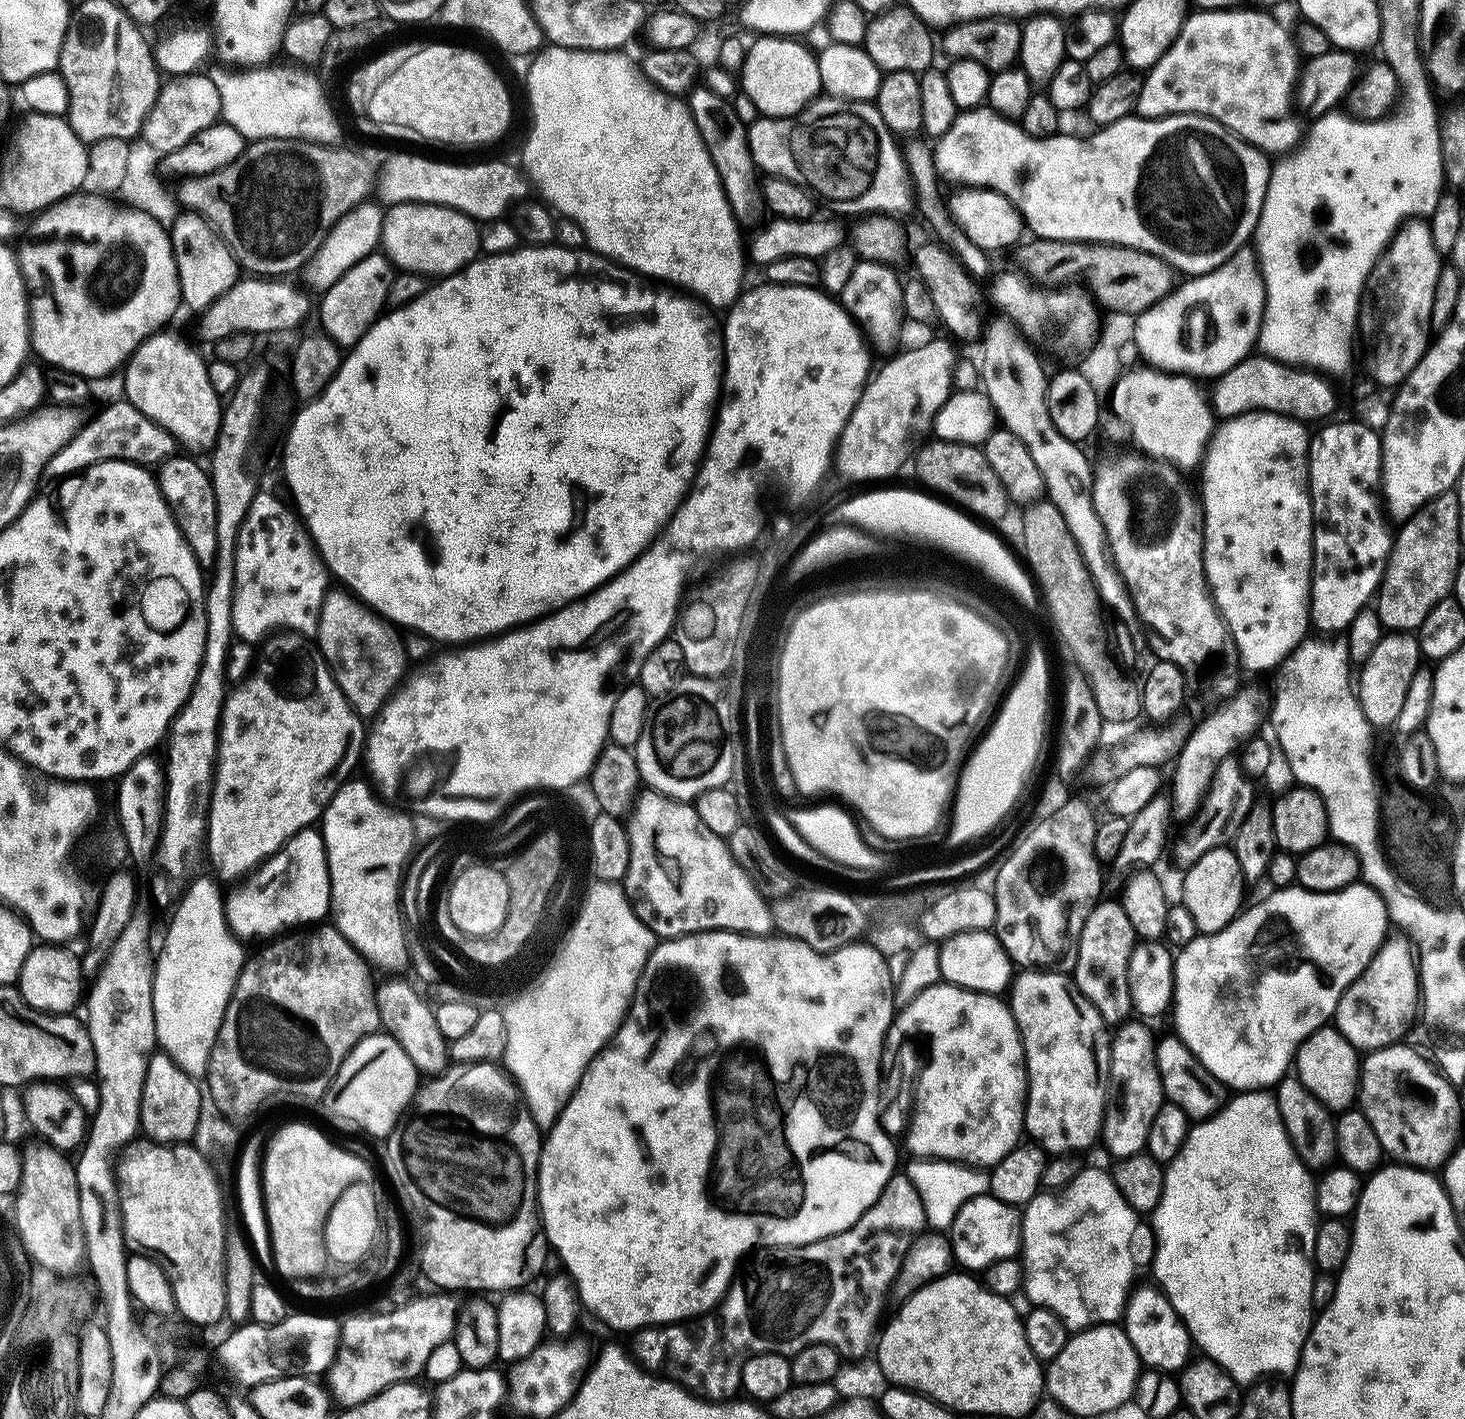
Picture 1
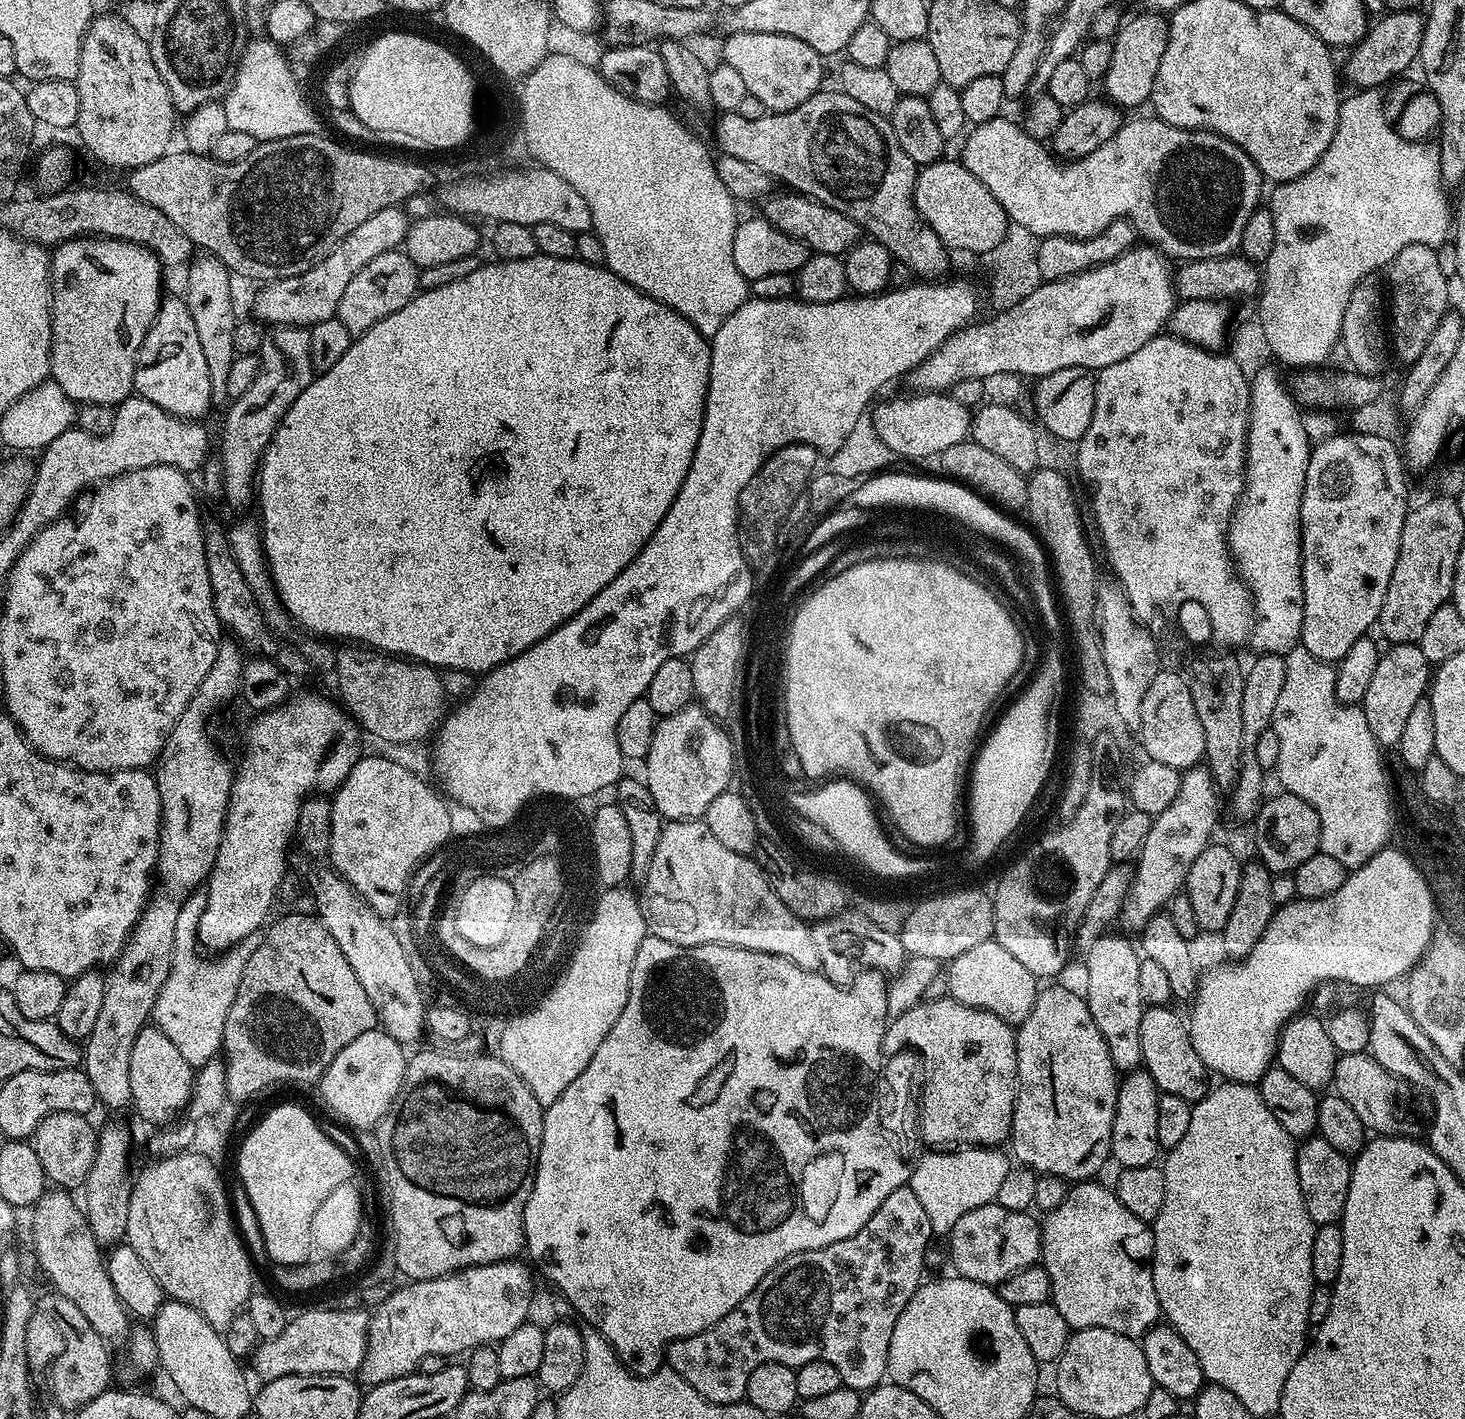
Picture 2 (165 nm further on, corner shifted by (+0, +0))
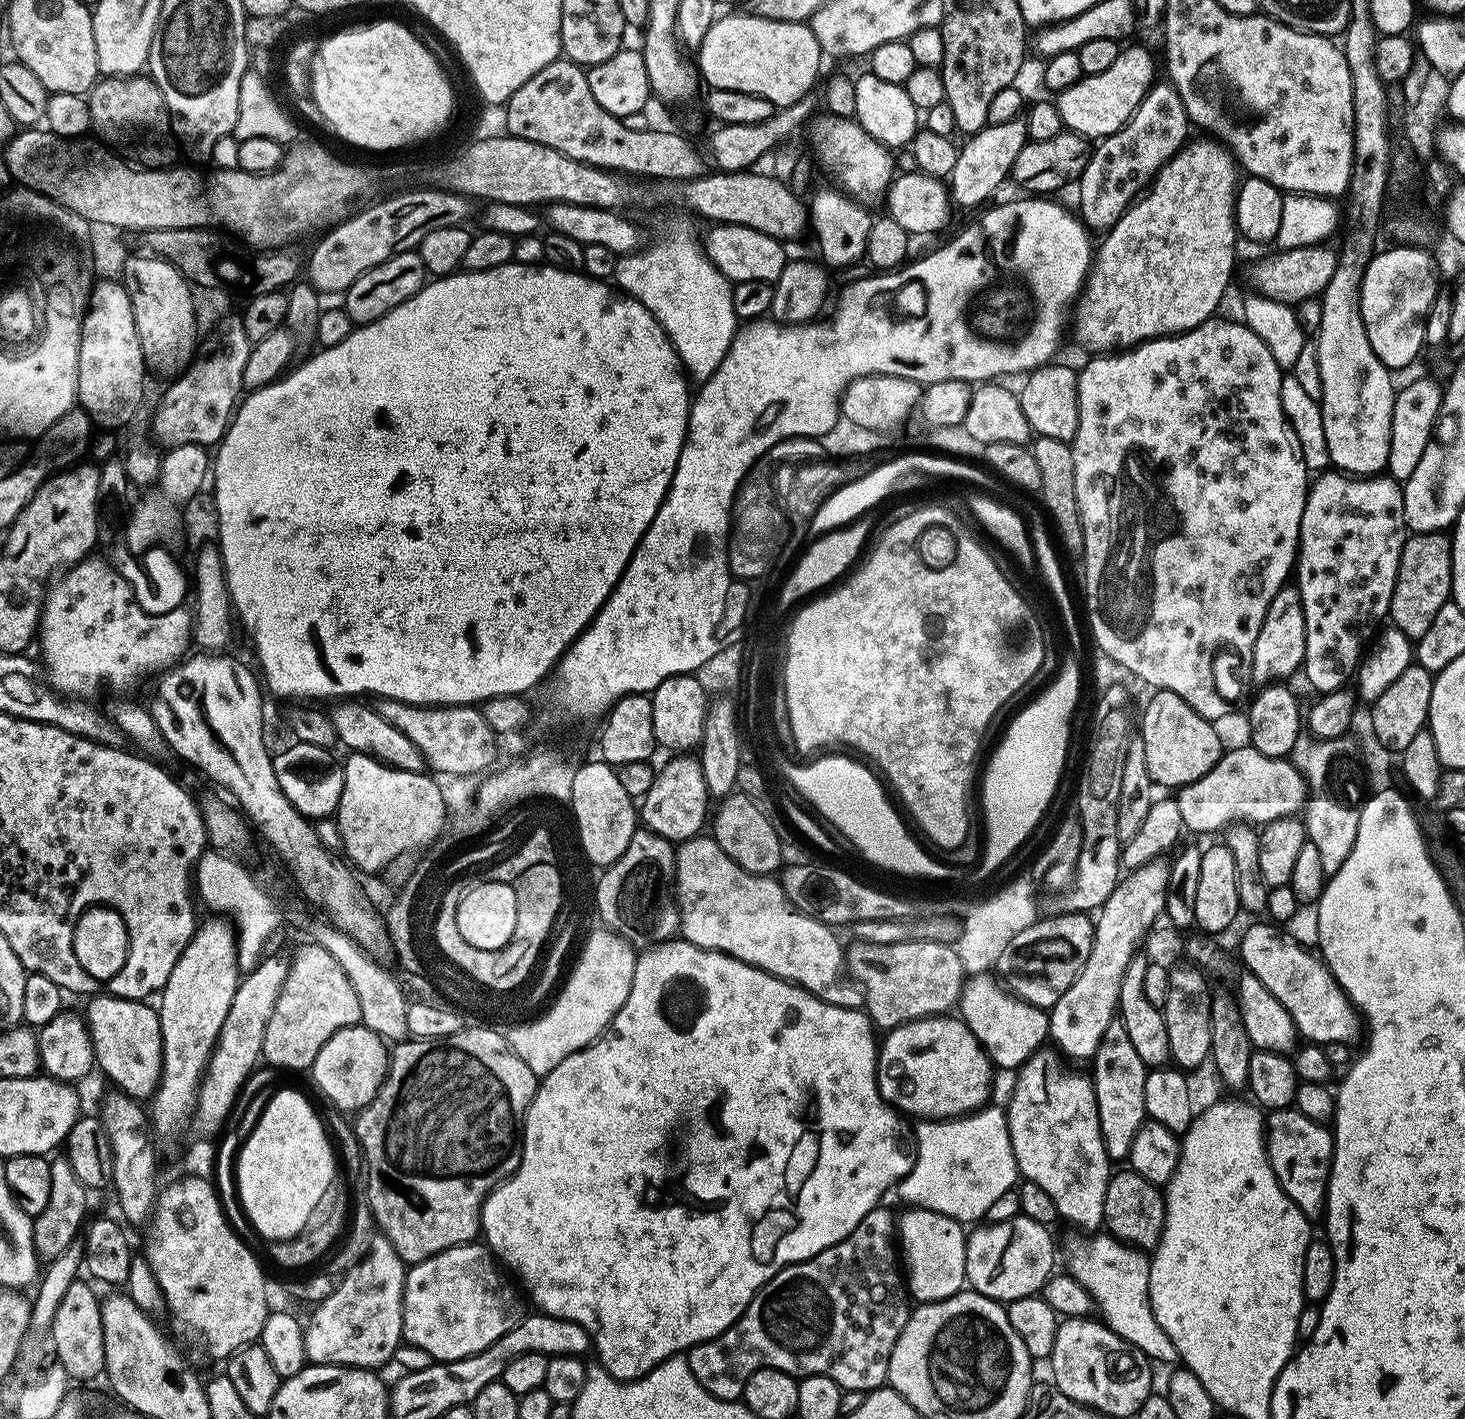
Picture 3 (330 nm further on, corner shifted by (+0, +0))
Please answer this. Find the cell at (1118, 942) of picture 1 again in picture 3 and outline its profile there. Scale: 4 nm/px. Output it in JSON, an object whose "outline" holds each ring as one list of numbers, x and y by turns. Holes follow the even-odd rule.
{"outline":[[1114,1018,1106,1026,1094,1057,1096,1072,1096,1101,1098,1102,1100,1129,1104,1135,1104,1145,1108,1151,1109,1161,1127,1161,1128,1151,1134,1140,1134,1134,1146,1119,1144,1103,1146,1102,1146,1078,1149,1067,1142,1062,1138,1050,1130,1043,1130,1034,1126,1034,1123,1020]]}

